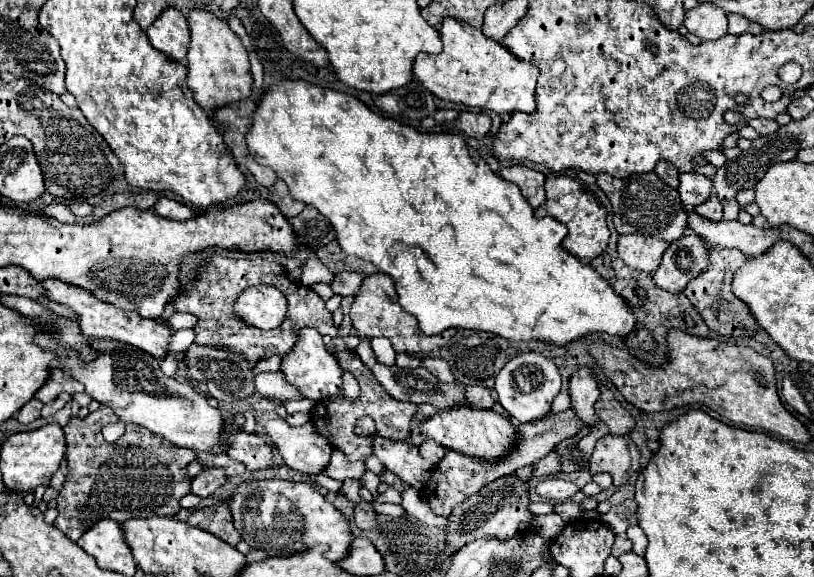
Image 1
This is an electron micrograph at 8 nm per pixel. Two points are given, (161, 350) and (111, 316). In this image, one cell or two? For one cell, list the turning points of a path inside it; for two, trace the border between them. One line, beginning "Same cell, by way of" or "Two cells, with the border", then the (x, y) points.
Same cell, by way of (120, 332)

